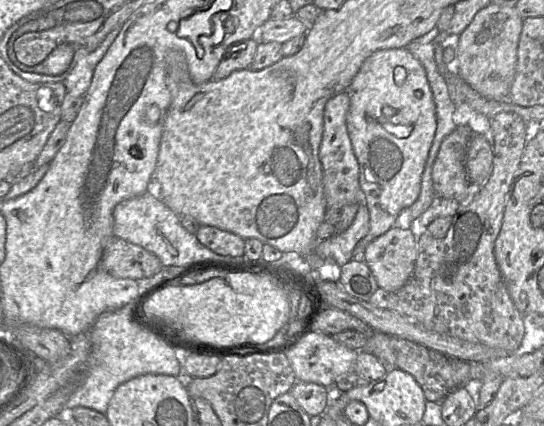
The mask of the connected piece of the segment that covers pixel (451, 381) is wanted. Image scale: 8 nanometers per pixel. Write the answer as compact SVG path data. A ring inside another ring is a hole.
M391 336L391 341L396 357L395 367L415 378L423 390L426 401L441 403L450 392L473 380L470 362L449 357L422 344L399 337Z

